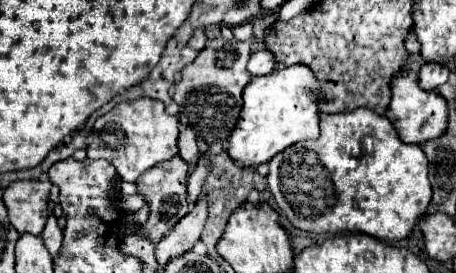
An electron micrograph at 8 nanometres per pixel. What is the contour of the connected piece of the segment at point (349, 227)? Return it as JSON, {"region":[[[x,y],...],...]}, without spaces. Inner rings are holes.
{"region":[[[368,108],[322,114],[318,140],[306,140],[286,148],[268,166],[268,188],[278,208],[292,226],[312,234],[364,232],[378,240],[398,242],[426,214],[432,198],[428,162],[422,148],[418,144],[404,144],[392,122]],[[358,138],[360,158],[350,152],[358,144]]]}

